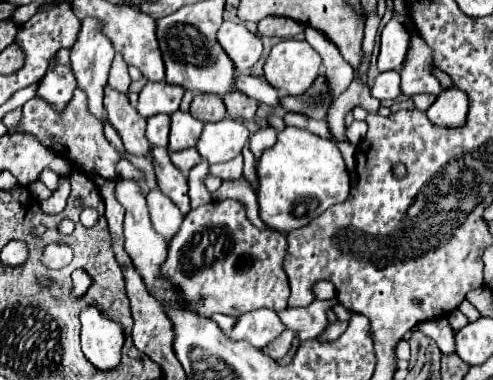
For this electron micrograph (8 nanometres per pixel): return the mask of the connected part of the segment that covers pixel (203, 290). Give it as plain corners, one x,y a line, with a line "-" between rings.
220,200
198,206
184,218
178,234
168,246
162,272
182,290
188,304
198,310
200,316
208,318
220,312
236,318
258,308
286,308
290,288
282,270
284,252
284,234
254,228
240,202

